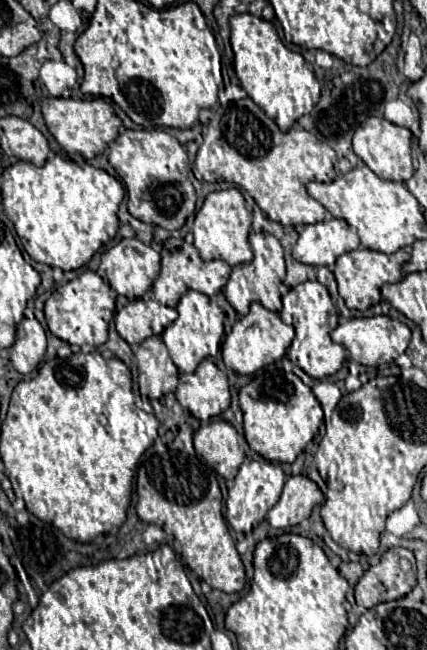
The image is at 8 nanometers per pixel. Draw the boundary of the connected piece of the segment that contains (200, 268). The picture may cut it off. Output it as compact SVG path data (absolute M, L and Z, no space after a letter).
M168 238L162 242L162 250L160 250L160 256L162 256L162 268L160 268L160 274L158 278L154 280L154 294L156 294L156 300L164 306L176 306L180 296L186 292L186 290L198 290L206 296L214 296L216 292L222 290L222 286L228 282L228 276L230 276L230 264L226 264L224 260L202 260L198 256L198 250L194 244L186 242L184 238Z

